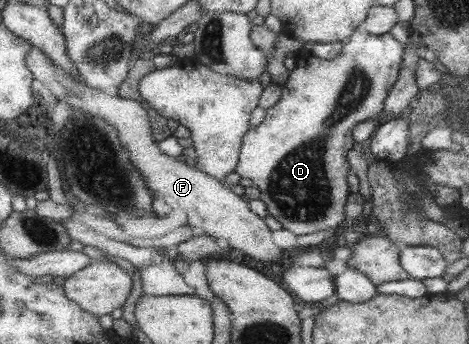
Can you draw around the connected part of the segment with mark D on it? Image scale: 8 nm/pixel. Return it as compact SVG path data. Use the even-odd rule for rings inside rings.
M356 29L348 37L347 42L343 44L340 55L333 60L323 60L315 57L309 57L309 59L301 60L296 57L294 68L289 72L288 78L285 83L281 85L282 92L278 101L266 109L265 117L260 124L254 125L247 131L241 142L241 155L239 165L236 167L236 173L240 177L246 177L251 180L251 183L258 189L259 201L265 204L266 212L277 223L281 223L283 229L291 231L295 235L307 235L307 233L315 233L317 231L325 231L326 229L337 228L337 225L341 225L345 218L345 203L347 203L347 181L345 181L345 175L347 175L347 163L345 163L345 151L349 147L355 145L355 140L351 139L351 130L355 129L356 123L366 119L373 119L377 117L381 111L384 110L384 101L388 97L389 92L396 83L396 79L399 76L400 64L403 62L403 45L393 39L389 32L381 35L369 35L365 32L359 32Z

